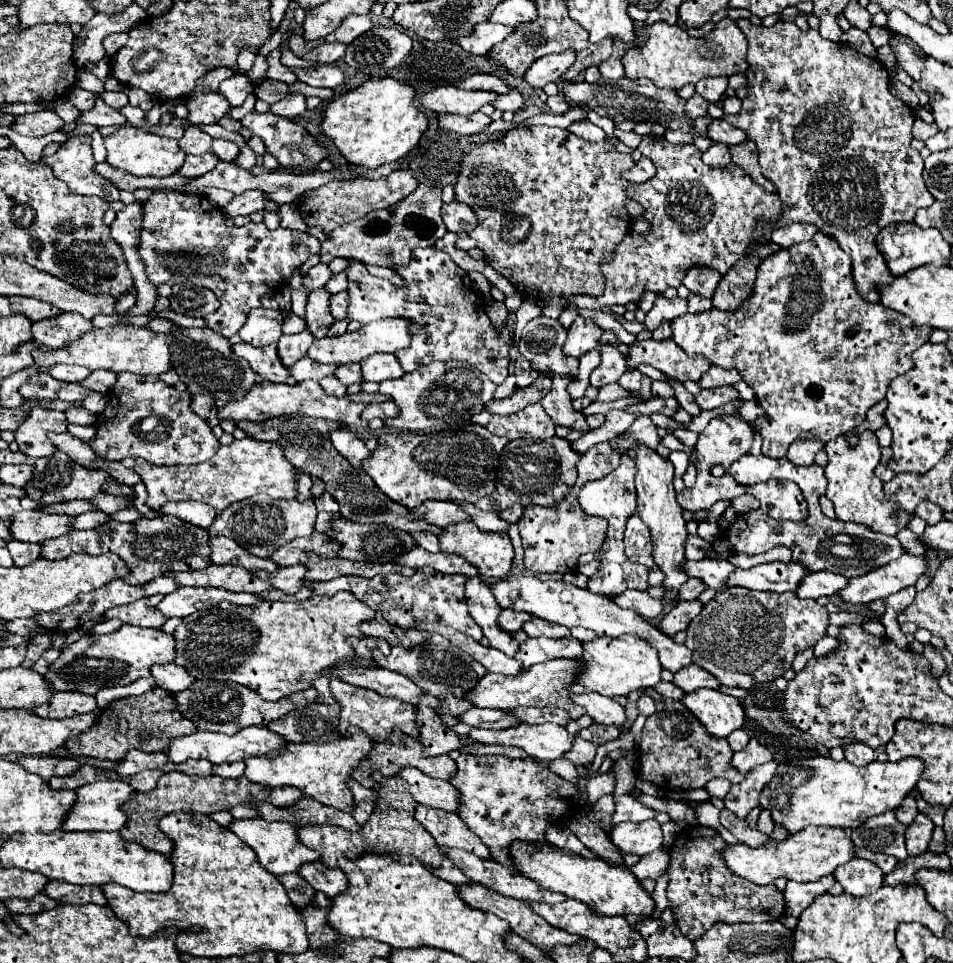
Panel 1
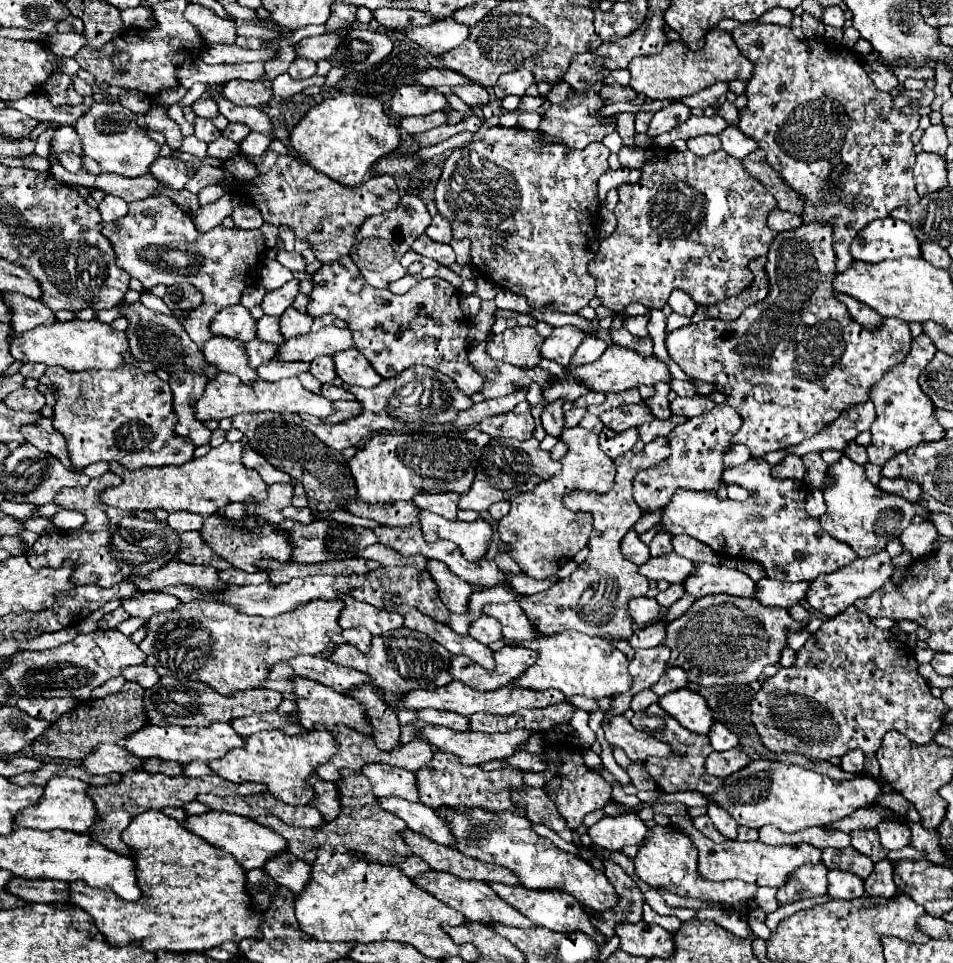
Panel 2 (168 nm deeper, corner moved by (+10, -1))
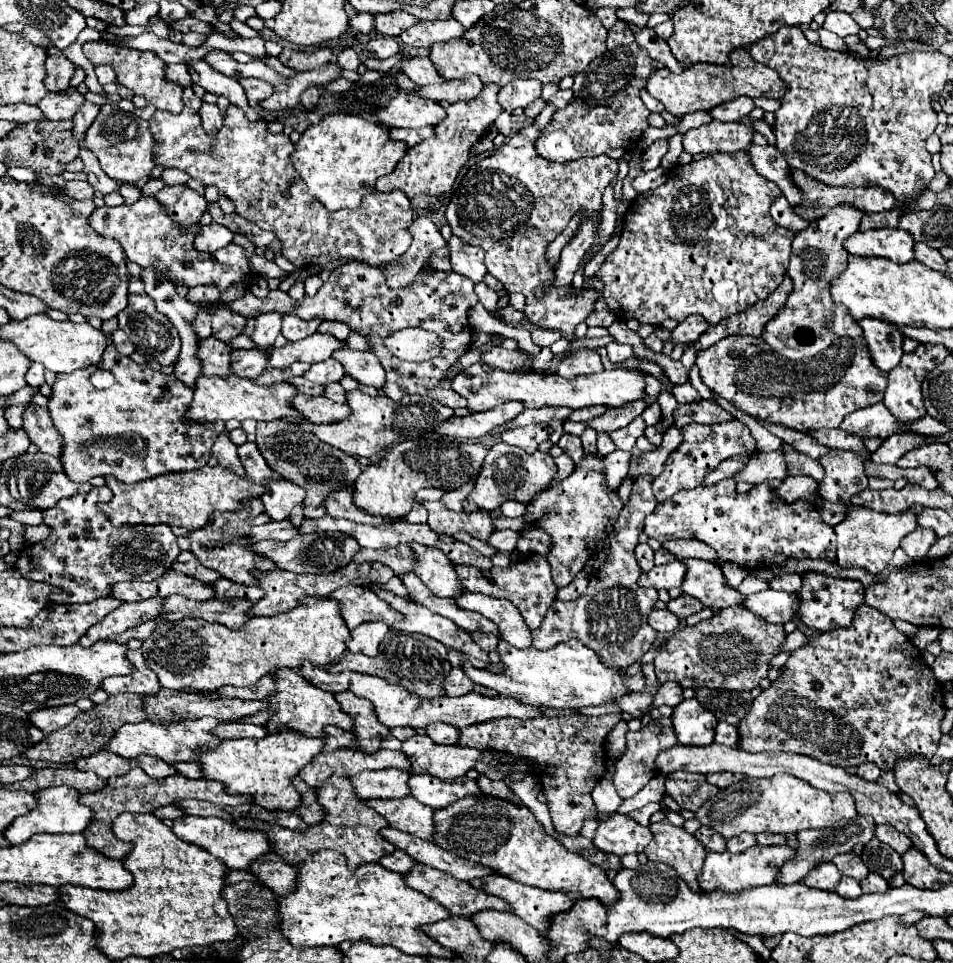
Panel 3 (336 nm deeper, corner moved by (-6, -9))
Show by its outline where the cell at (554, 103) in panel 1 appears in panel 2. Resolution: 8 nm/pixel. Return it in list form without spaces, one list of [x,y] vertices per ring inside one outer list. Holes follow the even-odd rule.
[[[522,97],[522,103],[520,103],[520,107],[518,107],[518,111],[522,113],[522,111],[538,111],[542,105],[544,105],[546,101],[544,101],[544,97]]]

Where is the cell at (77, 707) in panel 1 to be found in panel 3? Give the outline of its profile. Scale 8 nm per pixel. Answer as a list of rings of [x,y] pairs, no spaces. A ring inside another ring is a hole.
[[[60,705],[60,707],[48,707],[48,709],[34,711],[28,715],[28,719],[36,729],[50,733],[50,731],[56,731],[56,727],[68,725],[78,713],[80,709],[76,705]]]

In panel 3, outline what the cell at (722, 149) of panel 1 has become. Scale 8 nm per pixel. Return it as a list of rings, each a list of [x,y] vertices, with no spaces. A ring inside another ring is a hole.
[[[710,121],[696,129],[684,133],[682,147],[686,153],[732,153],[732,151],[748,151],[752,145],[754,127],[746,123],[722,123]]]

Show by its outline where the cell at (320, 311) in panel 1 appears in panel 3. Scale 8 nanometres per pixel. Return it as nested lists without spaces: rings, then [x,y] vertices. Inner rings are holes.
[[[284,315],[282,317],[282,335],[288,341],[300,341],[300,339],[316,333],[318,325],[320,325],[320,319],[304,321],[304,319],[296,319],[294,315]]]

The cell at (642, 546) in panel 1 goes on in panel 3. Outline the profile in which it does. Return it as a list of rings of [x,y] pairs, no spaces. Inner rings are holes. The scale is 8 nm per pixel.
[[[640,543],[636,549],[634,549],[634,557],[638,561],[638,567],[642,571],[650,571],[654,567],[654,551],[650,549],[648,543]]]

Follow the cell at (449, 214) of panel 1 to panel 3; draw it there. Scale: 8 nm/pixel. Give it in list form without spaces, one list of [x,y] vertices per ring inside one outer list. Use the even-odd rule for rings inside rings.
[[[452,237],[448,247],[450,247],[452,271],[470,277],[474,283],[480,283],[487,274],[487,269],[482,263],[484,251],[480,251],[478,247],[468,247],[468,245],[460,243],[460,239],[456,239],[456,237]]]

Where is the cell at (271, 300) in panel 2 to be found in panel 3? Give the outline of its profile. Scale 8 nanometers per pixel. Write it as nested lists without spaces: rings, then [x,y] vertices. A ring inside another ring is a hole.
[[[262,313],[256,317],[256,329],[250,335],[250,339],[254,341],[258,351],[268,353],[268,349],[274,345],[274,339],[280,333],[280,319],[282,317],[272,315],[272,313]]]

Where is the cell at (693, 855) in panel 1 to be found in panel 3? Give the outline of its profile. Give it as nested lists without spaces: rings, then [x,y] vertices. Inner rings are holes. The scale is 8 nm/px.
[[[666,819],[660,823],[650,823],[650,831],[652,831],[654,839],[646,847],[648,859],[650,861],[662,861],[662,863],[674,867],[678,871],[678,875],[684,879],[684,883],[688,883],[688,887],[696,887],[696,891],[700,891],[700,887],[696,883],[696,875],[700,873],[700,867],[702,867],[704,857],[706,857],[704,847],[700,847],[700,841],[696,841],[694,835],[686,833],[682,827],[668,823]]]

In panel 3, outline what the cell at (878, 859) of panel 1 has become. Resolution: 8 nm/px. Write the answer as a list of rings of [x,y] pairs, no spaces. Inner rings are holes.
[[[844,853],[844,855],[838,855],[832,859],[832,863],[840,869],[842,875],[848,875],[856,881],[862,881],[866,875],[868,875],[868,867],[862,863],[862,859],[856,855],[856,853]]]

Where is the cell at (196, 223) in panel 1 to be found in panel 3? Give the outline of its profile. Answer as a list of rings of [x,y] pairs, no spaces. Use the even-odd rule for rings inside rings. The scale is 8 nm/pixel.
[[[140,197],[134,205],[120,205],[120,207],[98,207],[90,215],[90,227],[106,237],[114,239],[122,245],[126,257],[130,261],[136,261],[140,267],[160,267],[168,279],[176,285],[206,285],[210,281],[216,281],[218,289],[224,291],[228,285],[250,281],[250,261],[244,255],[244,249],[238,245],[228,245],[216,253],[200,253],[192,247],[194,233],[200,231],[200,225],[194,225],[188,235],[180,235],[176,231],[176,223],[166,215],[166,211],[156,203],[154,197]]]

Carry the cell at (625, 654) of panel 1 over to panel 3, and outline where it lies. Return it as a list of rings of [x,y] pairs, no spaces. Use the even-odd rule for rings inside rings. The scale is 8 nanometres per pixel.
[[[576,639],[562,641],[552,649],[536,649],[536,647],[526,647],[518,649],[512,647],[506,641],[498,643],[498,655],[500,655],[500,665],[504,667],[502,671],[488,671],[488,669],[476,669],[468,661],[468,657],[462,653],[462,669],[464,673],[478,685],[492,687],[500,695],[508,695],[518,699],[520,703],[528,703],[534,707],[548,707],[548,709],[574,709],[574,707],[584,707],[584,705],[602,705],[610,703],[626,693],[626,687],[622,687],[622,677],[620,671],[612,667],[604,667],[600,663],[598,655],[582,645]]]

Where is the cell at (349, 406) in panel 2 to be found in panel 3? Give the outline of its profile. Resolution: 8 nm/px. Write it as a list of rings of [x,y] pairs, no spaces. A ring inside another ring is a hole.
[[[296,393],[290,399],[290,405],[304,419],[308,419],[312,423],[330,423],[334,419],[344,419],[344,415],[348,415],[348,407],[346,405],[338,405],[338,403],[332,403],[328,399],[302,395],[302,393]]]

